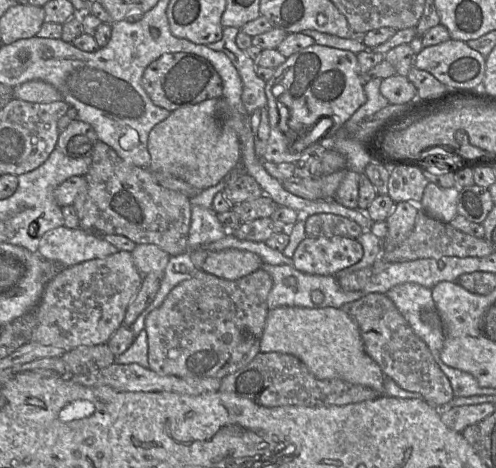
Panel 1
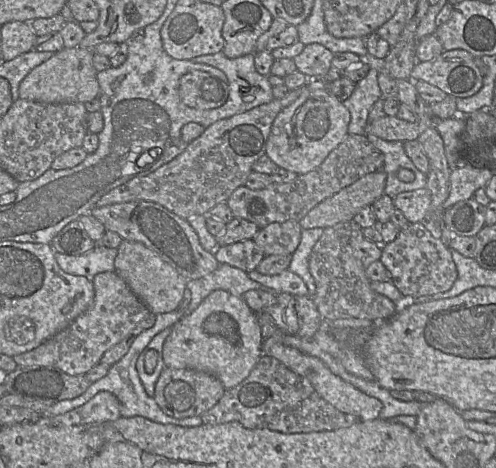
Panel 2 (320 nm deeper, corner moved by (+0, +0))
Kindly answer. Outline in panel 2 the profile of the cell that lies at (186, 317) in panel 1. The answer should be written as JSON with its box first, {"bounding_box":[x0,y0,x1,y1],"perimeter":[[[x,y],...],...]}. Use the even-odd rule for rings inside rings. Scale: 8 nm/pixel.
{"bounding_box":[153,366,224,418],"perimeter":[[[165,366],[156,382],[153,398],[169,416],[187,418],[201,416],[212,408],[224,393],[224,386],[212,374],[192,369],[175,369]]]}

